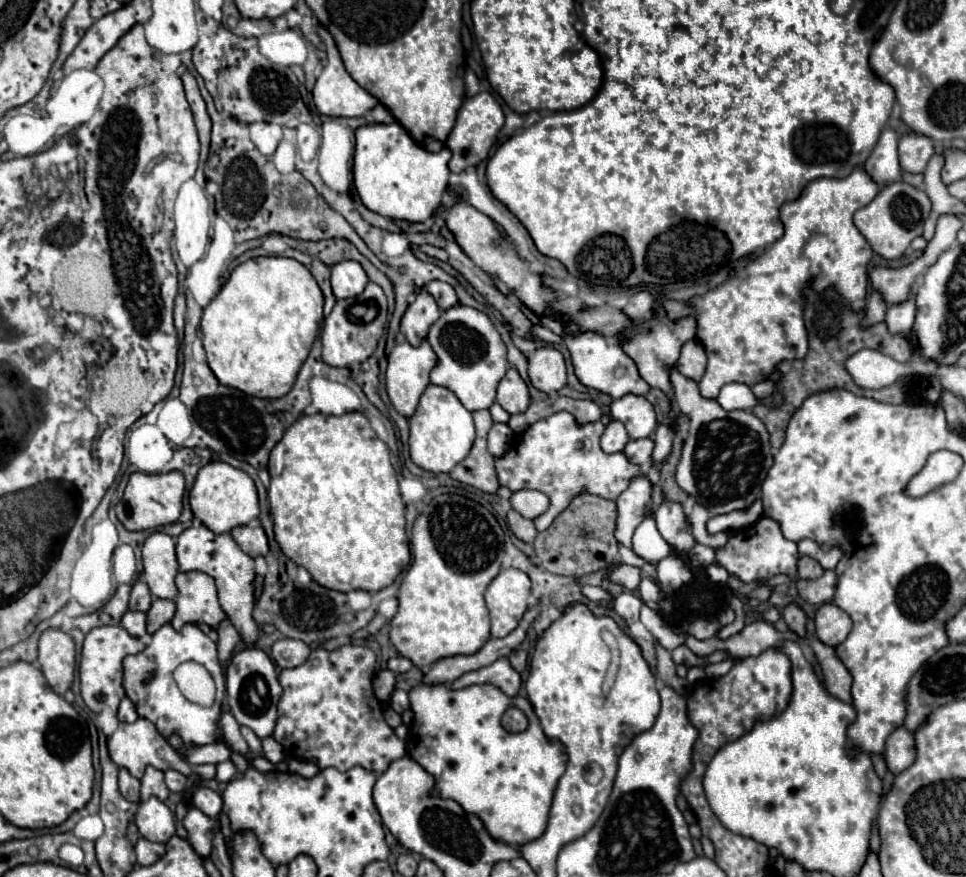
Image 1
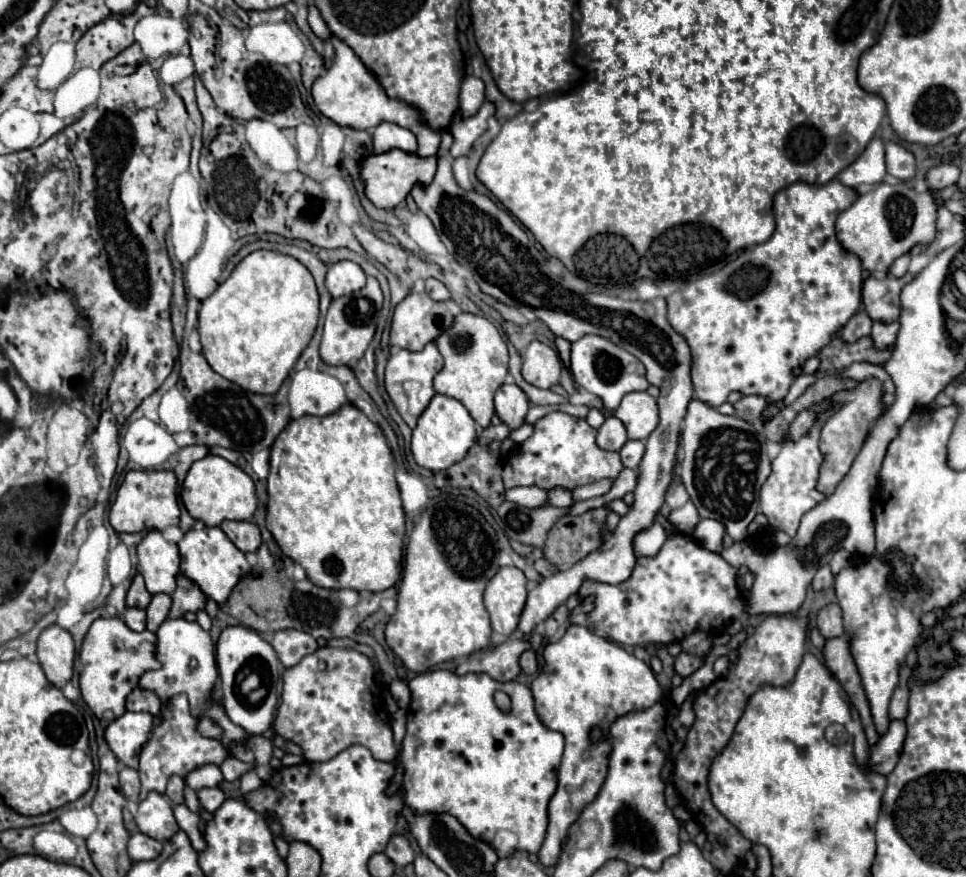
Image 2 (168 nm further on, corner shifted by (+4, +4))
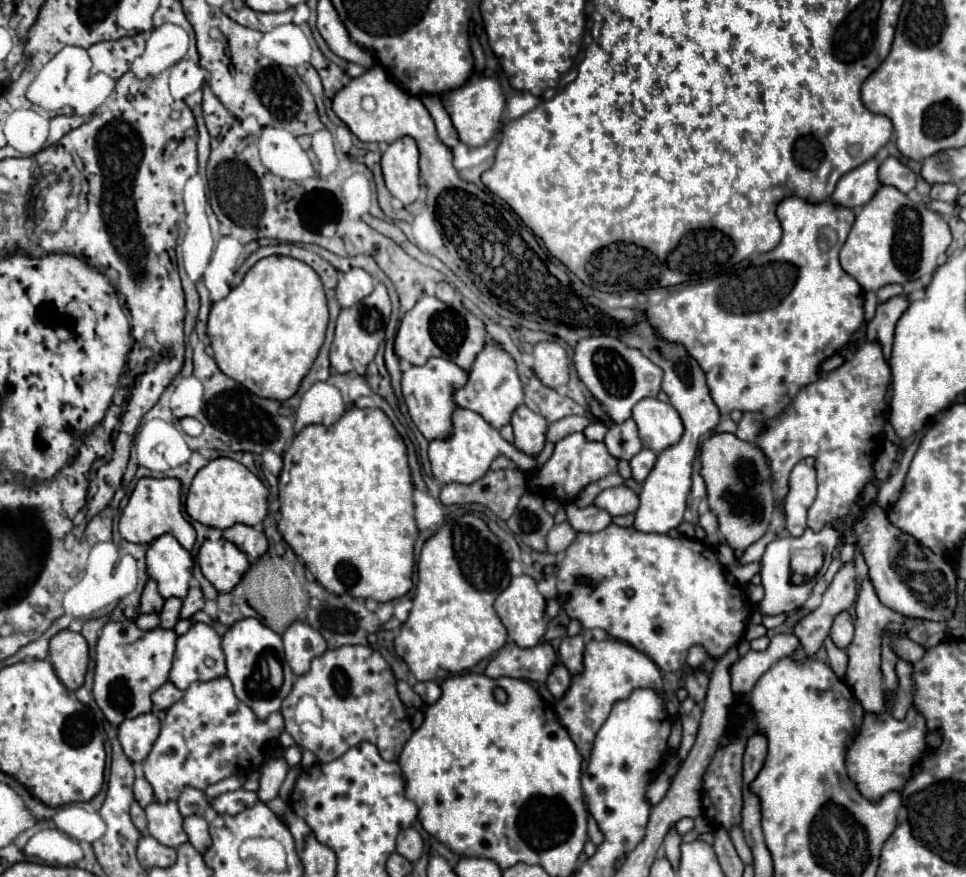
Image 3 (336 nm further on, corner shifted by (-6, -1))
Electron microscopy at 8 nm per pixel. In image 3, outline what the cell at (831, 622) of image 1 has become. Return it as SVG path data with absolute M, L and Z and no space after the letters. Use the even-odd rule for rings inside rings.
M841 612L835 616L835 622L831 626L831 638L837 644L837 648L847 648L853 640L853 620L849 612Z

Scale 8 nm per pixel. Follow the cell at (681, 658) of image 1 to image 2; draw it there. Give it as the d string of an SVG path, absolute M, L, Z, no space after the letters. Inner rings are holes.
M681 653L681 655L675 659L675 673L679 673L681 677L689 677L689 675L693 675L701 665L703 665L703 659L701 659L701 657Z

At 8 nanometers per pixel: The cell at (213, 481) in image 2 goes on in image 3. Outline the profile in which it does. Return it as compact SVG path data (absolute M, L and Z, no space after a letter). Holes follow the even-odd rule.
M217 458L201 468L193 478L185 500L185 510L193 520L219 530L231 528L237 522L255 526L267 516L267 494L269 490L263 486L263 482L243 464L231 458Z

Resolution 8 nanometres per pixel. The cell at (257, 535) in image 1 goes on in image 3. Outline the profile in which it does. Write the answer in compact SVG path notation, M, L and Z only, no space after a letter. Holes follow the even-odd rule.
M235 524L227 530L223 530L223 538L233 542L241 552L245 552L251 558L259 558L267 552L267 538L259 528L247 526L247 524Z

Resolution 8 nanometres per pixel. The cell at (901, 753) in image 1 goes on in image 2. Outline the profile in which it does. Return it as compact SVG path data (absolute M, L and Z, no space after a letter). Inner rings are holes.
M891 721L887 733L883 733L879 741L873 747L869 747L869 769L881 775L889 775L899 761L905 733L905 721Z

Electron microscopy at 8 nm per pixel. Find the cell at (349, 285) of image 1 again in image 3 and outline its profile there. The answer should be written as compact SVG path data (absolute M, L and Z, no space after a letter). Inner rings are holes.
M351 268L349 272L345 272L337 284L337 300L343 308L353 306L355 302L363 300L367 294L371 294L371 290L375 288L375 280L371 274L367 274L361 268Z

